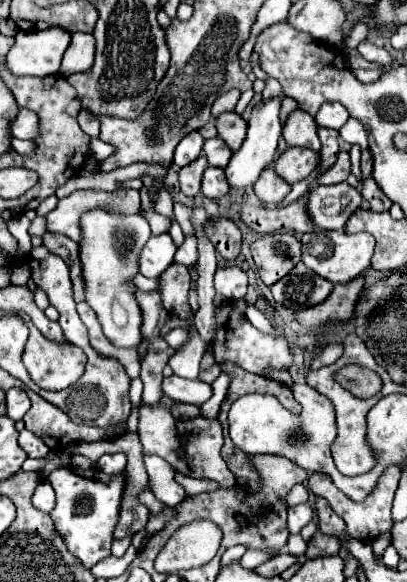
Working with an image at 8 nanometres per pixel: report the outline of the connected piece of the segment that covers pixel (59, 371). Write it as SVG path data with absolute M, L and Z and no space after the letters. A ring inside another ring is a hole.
M21 312L21 316L24 316L25 323L30 326L29 339L23 350L23 364L25 364L31 380L43 390L63 390L63 388L75 384L83 376L85 364L87 364L87 356L83 354L83 350L73 344L57 344L57 342L47 340L25 312Z

